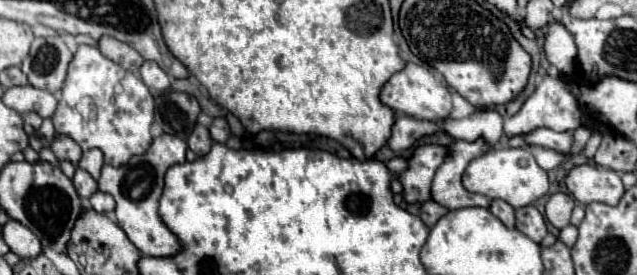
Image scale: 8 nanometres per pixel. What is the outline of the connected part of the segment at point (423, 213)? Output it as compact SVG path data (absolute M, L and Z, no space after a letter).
M426 201L424 205L422 205L422 209L420 209L420 217L422 217L422 221L426 221L426 225L434 225L440 217L444 217L448 213L448 209L446 207L442 207L442 205L438 205L436 201Z

